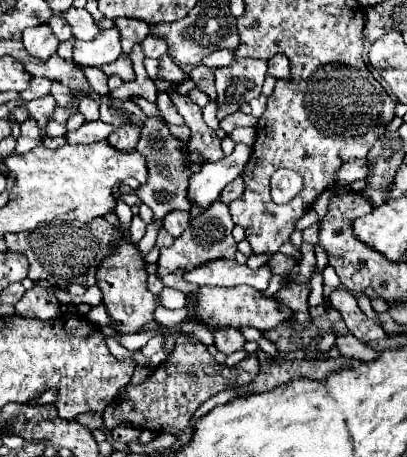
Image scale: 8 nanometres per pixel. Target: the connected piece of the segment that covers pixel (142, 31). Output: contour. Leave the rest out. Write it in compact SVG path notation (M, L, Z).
M118 18L116 26L120 28L120 38L122 38L122 52L130 54L132 46L142 42L150 34L150 26L146 22L134 20L134 18Z

